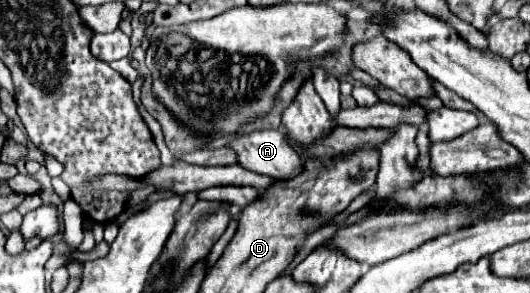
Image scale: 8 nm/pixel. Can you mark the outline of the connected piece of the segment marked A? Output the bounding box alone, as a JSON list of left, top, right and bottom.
[230,130,304,180]

